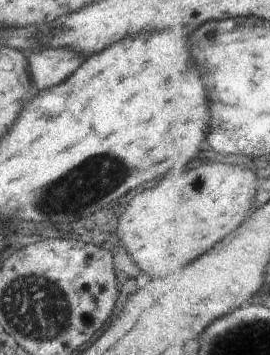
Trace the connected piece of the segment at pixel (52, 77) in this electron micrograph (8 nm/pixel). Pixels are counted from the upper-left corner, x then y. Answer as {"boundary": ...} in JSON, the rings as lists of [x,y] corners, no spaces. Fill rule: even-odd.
{"boundary":[[[44,48],[30,52],[26,57],[31,78],[40,91],[66,81],[88,58],[82,52],[68,48]]]}

